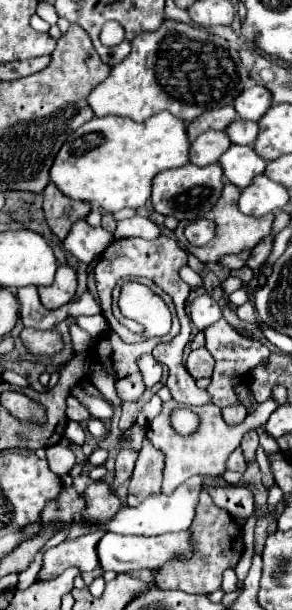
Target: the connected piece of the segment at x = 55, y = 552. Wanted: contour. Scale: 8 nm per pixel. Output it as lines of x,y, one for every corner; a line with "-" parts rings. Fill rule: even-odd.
91,532
83,534
75,540
67,540
59,546
53,546
43,556
43,568
39,570
39,580
51,580
65,572
71,566
77,566
81,572
91,572
99,566
99,556
95,552
95,546
99,540
107,534
103,532

